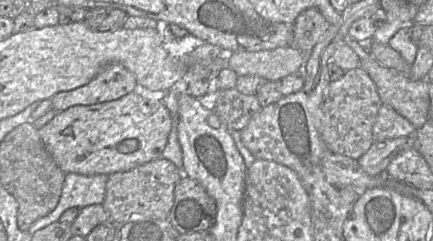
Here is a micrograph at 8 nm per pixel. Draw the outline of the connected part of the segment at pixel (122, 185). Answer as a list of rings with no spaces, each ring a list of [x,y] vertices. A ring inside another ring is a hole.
[[[161,157],[129,171],[108,175],[106,194],[102,205],[109,220],[121,225],[134,215],[168,219],[174,202],[175,186],[182,176],[182,170],[178,169],[171,161]]]

